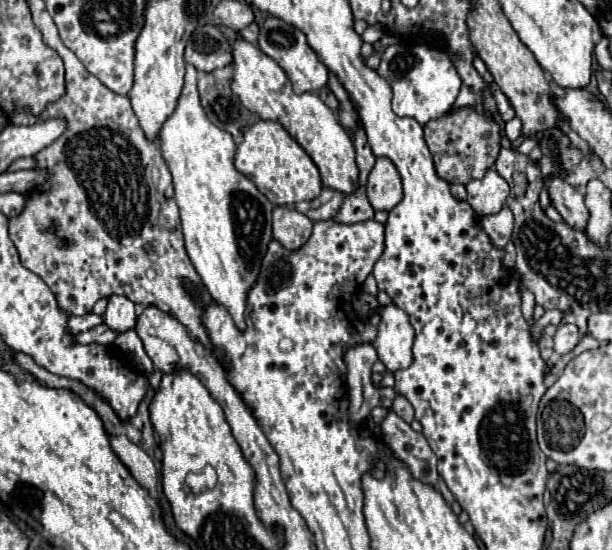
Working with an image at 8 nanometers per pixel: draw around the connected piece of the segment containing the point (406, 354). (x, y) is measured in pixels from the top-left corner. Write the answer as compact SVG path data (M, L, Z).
M396 305L382 307L382 321L372 345L388 373L396 373L412 363L412 341L414 329L408 321L408 315Z

